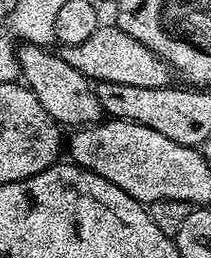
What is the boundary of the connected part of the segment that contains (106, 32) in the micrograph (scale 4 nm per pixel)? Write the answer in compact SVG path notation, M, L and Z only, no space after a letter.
M101 26L86 38L86 42L67 45L63 49L64 61L92 82L122 82L122 86L150 86L166 88L173 83L174 73L166 61L158 58L154 50L146 50L142 42L115 26Z

